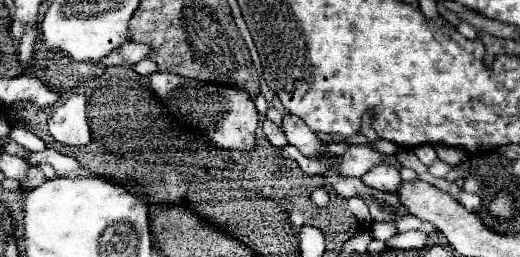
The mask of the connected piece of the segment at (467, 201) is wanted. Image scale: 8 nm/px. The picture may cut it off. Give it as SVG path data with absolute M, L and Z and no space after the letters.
M461 193L457 201L459 201L459 203L461 203L461 205L463 205L465 209L467 209L467 211L471 211L471 213L473 213L473 211L477 213L477 211L481 209L481 199L479 199L479 195L471 195L471 193Z

